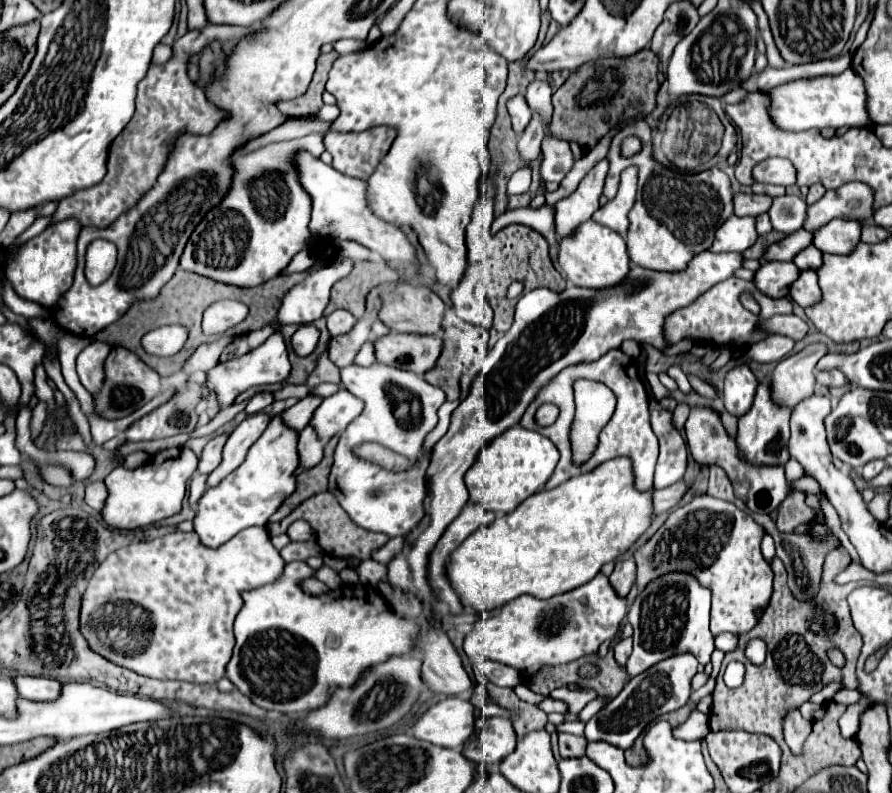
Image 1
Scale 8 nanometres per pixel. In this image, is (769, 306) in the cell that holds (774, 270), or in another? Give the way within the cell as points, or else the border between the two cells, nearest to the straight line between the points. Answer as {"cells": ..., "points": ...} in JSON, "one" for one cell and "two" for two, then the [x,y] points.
{"cells":"two","points":[[752,281],[755,287],[761,293],[767,295],[767,297],[772,297],[773,299],[788,298]]}

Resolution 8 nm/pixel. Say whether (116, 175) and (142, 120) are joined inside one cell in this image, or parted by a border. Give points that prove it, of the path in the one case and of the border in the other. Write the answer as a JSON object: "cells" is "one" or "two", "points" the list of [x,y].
{"cells":"one","points":[[139,151]]}

